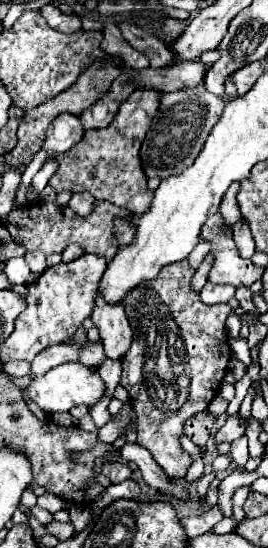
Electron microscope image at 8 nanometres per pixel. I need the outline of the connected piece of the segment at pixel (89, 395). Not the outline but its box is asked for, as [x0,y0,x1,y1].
[27,362,105,414]

